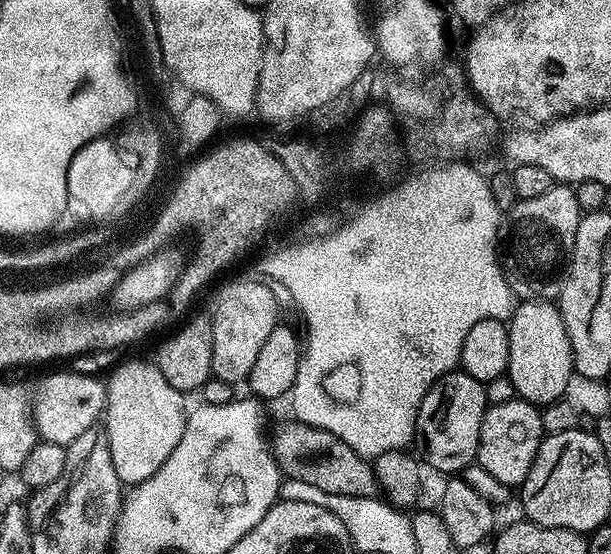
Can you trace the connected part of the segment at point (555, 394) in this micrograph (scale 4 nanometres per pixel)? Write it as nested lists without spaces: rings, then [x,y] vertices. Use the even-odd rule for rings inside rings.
[[[523,300],[516,305],[509,319],[509,364],[507,374],[513,380],[516,395],[525,402],[532,402],[540,408],[550,406],[552,402],[560,401],[567,390],[567,385],[573,379],[571,365],[571,345],[565,332],[563,317],[558,305],[551,300]]]

